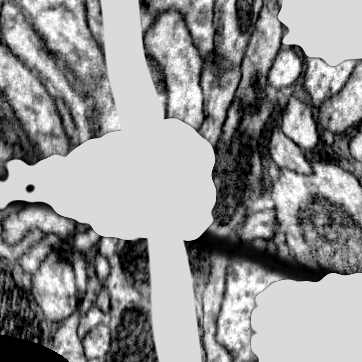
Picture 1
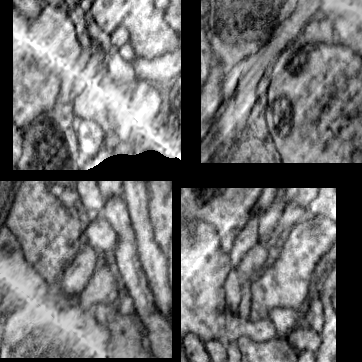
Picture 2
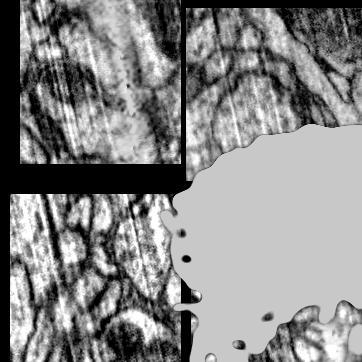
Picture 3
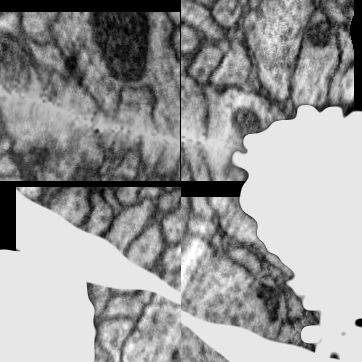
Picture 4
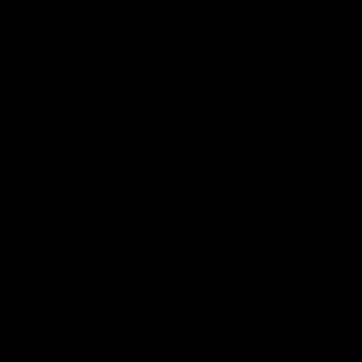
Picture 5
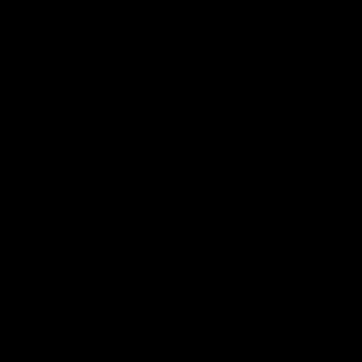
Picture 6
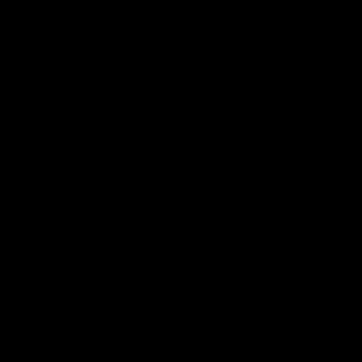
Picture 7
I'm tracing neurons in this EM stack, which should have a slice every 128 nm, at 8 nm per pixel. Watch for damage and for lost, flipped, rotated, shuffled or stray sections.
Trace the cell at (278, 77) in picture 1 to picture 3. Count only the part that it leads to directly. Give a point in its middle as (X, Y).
(72, 246)

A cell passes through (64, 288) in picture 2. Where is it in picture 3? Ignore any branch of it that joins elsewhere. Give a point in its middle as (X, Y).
(100, 259)

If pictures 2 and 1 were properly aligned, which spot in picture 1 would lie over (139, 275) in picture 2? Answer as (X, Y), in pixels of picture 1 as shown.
(235, 113)

